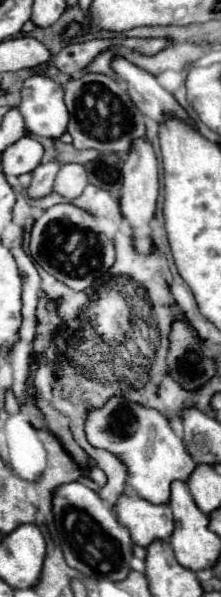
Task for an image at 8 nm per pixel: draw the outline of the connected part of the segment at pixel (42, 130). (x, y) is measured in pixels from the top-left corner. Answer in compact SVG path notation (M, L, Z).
M46 75L24 81L20 113L26 129L40 137L58 139L68 131L70 115L64 105L64 89Z

